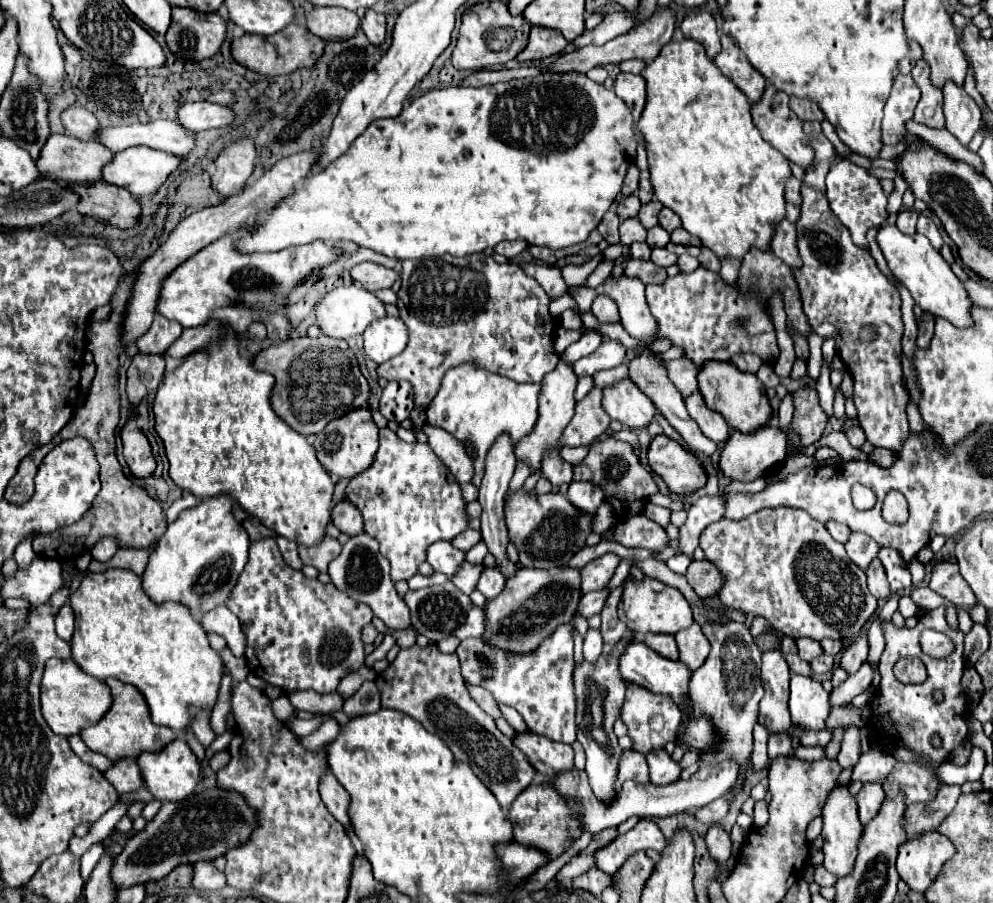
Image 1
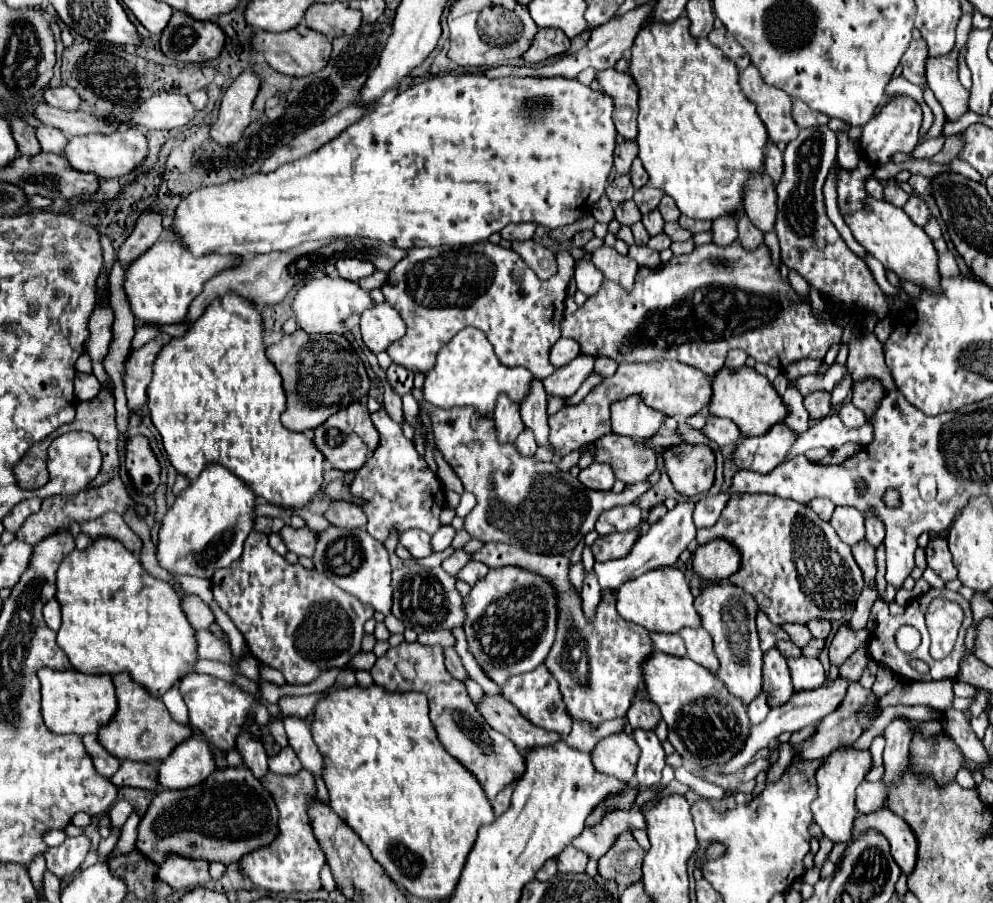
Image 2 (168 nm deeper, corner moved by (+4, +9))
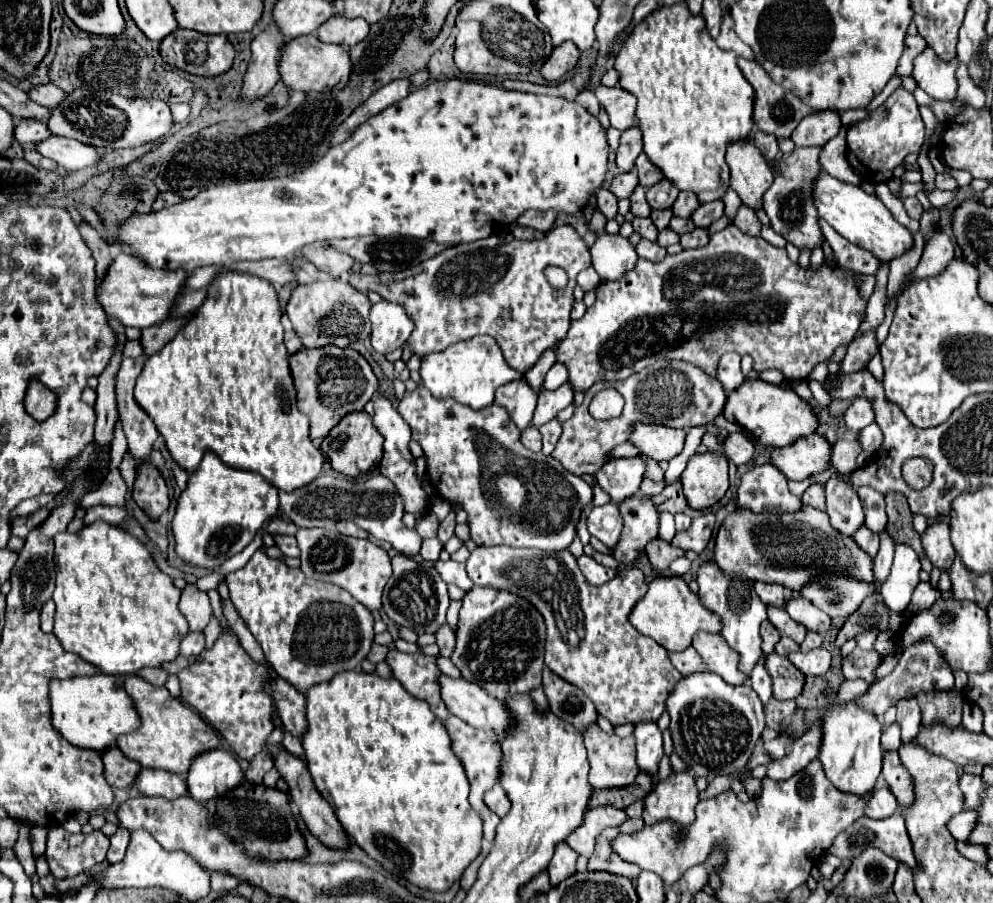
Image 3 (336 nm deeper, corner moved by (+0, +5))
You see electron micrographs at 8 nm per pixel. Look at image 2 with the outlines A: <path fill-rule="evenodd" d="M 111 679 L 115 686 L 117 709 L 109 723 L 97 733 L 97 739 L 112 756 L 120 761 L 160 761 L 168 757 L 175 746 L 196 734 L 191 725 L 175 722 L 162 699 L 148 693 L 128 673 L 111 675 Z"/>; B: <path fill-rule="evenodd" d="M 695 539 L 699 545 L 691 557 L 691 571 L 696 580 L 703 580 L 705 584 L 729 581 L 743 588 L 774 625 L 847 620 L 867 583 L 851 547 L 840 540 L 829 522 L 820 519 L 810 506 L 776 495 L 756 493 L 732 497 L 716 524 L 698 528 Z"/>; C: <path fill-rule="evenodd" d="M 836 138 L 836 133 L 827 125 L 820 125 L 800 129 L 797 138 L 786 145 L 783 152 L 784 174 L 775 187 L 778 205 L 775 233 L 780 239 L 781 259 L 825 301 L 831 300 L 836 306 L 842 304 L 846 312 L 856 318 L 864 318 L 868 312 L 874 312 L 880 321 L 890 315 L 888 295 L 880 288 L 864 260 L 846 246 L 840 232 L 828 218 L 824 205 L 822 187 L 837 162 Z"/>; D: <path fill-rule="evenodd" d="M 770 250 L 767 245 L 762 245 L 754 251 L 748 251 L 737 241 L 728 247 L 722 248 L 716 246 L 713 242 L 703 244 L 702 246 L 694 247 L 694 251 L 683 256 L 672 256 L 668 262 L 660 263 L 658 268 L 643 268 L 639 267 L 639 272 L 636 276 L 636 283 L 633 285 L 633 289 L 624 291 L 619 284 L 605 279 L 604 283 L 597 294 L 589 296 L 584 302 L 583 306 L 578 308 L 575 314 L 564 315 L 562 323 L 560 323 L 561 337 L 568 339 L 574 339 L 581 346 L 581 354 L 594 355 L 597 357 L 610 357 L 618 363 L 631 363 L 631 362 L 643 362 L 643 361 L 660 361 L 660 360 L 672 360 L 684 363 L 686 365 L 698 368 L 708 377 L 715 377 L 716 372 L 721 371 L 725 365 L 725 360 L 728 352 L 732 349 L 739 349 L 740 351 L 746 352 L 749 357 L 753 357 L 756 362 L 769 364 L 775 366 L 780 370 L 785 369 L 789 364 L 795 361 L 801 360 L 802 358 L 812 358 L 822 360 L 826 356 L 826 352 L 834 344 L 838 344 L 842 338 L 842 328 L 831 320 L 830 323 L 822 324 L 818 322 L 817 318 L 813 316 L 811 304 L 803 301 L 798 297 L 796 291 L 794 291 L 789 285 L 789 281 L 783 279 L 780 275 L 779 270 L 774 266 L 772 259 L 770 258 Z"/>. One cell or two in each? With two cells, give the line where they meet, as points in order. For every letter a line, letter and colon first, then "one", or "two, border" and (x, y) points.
A: one
B: two, border (699, 545), (712, 539), (722, 538), (739, 553), (739, 567), (728, 577), (729, 580)
C: one
D: one

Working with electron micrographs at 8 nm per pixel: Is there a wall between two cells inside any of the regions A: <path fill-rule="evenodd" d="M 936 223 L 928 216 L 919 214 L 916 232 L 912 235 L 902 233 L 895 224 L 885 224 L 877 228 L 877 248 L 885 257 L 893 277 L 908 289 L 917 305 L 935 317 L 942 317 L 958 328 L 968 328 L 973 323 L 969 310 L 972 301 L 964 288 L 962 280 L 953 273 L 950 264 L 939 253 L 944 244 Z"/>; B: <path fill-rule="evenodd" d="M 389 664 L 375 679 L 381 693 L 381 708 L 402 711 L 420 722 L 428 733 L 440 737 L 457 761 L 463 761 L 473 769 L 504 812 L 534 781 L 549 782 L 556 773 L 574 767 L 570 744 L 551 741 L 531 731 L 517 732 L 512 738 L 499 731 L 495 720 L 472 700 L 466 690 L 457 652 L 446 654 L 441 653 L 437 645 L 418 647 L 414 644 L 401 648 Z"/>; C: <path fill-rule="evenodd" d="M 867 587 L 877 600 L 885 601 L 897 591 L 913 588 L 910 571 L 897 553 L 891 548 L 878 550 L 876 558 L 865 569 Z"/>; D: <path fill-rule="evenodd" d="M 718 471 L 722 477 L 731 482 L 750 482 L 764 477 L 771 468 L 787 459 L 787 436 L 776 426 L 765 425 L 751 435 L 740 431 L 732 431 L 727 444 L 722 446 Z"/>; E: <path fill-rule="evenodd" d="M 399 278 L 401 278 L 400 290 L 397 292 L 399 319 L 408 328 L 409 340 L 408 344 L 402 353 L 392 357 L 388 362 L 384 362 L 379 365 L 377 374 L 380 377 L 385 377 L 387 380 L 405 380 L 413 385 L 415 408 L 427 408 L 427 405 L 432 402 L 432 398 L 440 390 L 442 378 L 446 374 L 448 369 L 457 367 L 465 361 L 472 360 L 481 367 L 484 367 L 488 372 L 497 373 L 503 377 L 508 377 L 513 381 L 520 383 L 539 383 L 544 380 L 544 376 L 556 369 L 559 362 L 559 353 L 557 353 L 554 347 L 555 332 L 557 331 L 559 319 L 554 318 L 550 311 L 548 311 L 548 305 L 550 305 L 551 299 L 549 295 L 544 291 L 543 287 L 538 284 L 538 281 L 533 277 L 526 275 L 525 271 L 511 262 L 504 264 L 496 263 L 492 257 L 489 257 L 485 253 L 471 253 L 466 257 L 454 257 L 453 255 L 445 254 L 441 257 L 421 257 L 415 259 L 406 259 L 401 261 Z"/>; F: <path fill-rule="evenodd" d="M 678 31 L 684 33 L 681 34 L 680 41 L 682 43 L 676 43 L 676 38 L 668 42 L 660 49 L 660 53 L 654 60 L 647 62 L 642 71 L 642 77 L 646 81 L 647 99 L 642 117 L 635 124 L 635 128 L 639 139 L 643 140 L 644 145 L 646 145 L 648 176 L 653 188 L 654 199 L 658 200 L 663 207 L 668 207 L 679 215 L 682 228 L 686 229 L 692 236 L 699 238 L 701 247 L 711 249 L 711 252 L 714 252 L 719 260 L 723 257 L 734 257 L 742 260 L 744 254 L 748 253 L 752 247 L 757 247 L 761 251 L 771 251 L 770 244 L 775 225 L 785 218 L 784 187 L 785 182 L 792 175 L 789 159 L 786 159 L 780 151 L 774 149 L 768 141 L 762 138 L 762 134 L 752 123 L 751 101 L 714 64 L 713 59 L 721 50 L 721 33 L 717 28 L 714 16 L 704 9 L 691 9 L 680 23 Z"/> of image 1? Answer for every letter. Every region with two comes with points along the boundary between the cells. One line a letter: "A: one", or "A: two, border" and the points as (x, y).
A: two, border (916, 232), (923, 234), (938, 250)
B: two, border (511, 738), (511, 742), (525, 756), (534, 769), (536, 774), (534, 776), (535, 780)
C: two, border (877, 556), (883, 567), (891, 593)
D: one
E: one
F: two, border (682, 38), (689, 37), (697, 40), (712, 60)

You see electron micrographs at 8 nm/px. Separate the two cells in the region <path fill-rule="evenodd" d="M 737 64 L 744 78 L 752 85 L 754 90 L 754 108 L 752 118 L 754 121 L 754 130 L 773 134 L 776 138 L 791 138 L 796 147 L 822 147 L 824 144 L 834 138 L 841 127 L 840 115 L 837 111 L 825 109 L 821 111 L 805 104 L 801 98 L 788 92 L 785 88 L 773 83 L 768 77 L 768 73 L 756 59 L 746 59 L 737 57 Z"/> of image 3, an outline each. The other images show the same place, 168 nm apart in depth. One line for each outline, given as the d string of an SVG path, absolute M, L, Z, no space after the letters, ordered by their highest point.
M737 57L737 64L742 74L744 74L744 78L752 85L752 89L754 90L755 97L752 113L754 130L773 134L777 139L788 138L804 117L821 112L821 110L805 104L801 98L793 95L792 92L788 92L785 88L773 83L764 68L756 63L756 59Z
M828 109L806 116L789 138L796 147L822 147L840 131L840 117L837 111Z

